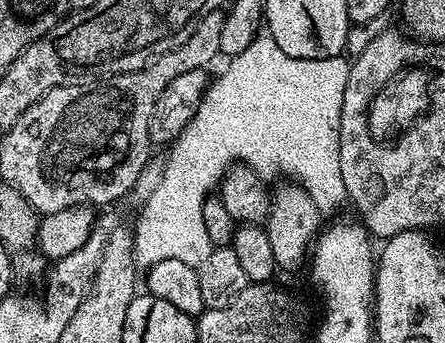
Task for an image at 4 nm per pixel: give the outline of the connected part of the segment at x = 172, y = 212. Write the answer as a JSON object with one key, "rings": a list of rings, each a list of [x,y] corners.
{"rings":[[[258,34],[255,42],[247,46],[243,54],[232,57],[221,72],[221,77],[208,85],[201,104],[194,116],[177,139],[173,140],[169,156],[164,157],[165,169],[159,186],[151,195],[144,197],[137,225],[132,225],[133,255],[142,269],[148,270],[157,262],[167,258],[179,258],[200,266],[207,262],[213,245],[203,227],[203,202],[216,184],[225,179],[226,172],[234,164],[244,161],[245,148],[253,148],[251,167],[262,178],[277,176],[282,172],[285,178],[296,182],[309,193],[318,212],[328,214],[341,203],[346,203],[343,174],[339,170],[339,122],[343,110],[343,90],[347,90],[347,74],[350,61],[344,55],[332,56],[326,60],[300,60],[291,58],[279,50],[279,46],[268,34]]]}

